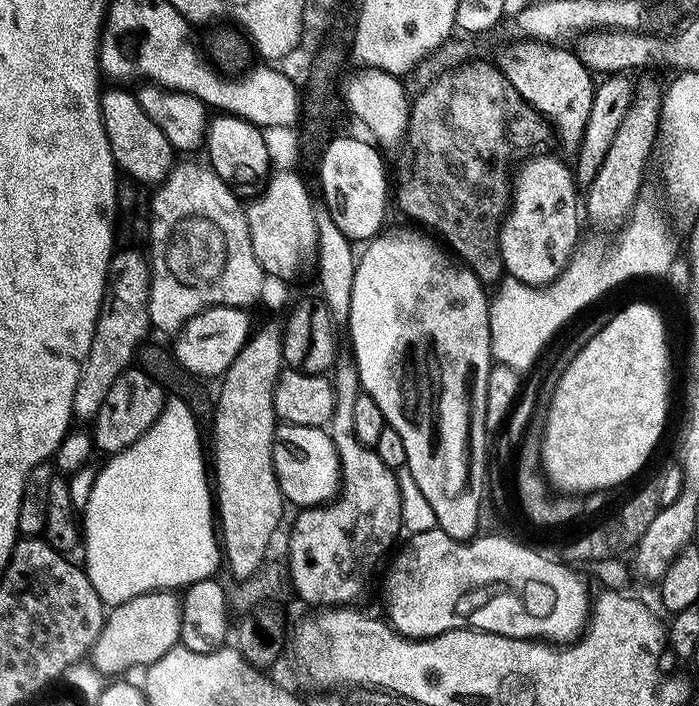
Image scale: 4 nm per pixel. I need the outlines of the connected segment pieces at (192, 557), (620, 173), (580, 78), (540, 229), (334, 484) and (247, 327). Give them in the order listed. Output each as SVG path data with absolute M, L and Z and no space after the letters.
M169 399L154 426L138 442L115 453L109 459L112 461L97 471L90 502L82 510L82 564L105 606L115 606L147 592L183 590L189 584L217 575L222 548L214 523L210 472L204 469L206 452L200 449L200 428L196 424L198 418L186 402Z
M646 82L641 90L639 87L633 91L631 106L615 130L612 144L596 178L585 191L584 216L587 223L589 220L596 228L616 228L623 225L637 203L635 200L642 182L646 158L660 132L663 91L657 88L656 83Z
M521 39L521 44L512 45L498 59L498 67L508 79L511 91L522 94L527 104L540 113L560 135L560 140L571 150L583 142L587 119L590 118L594 91L593 73L589 71L577 53L568 46L557 46L552 42Z
M536 156L528 160L520 169L510 184L510 203L505 211L504 219L500 221L498 233L498 251L503 271L522 283L535 286L549 285L559 278L567 266L574 251L577 249L576 239L580 236L582 224L582 208L576 205L578 187L573 176L573 169L556 156Z
M281 423L274 434L272 461L280 492L289 505L297 504L297 509L326 504L340 491L340 459L331 435L323 427Z
M224 304L218 305L217 308L203 308L175 333L174 355L177 362L201 378L223 377L225 370L234 362L234 358L238 358L242 346L253 331L254 323L252 324L246 313L244 308L228 308Z

